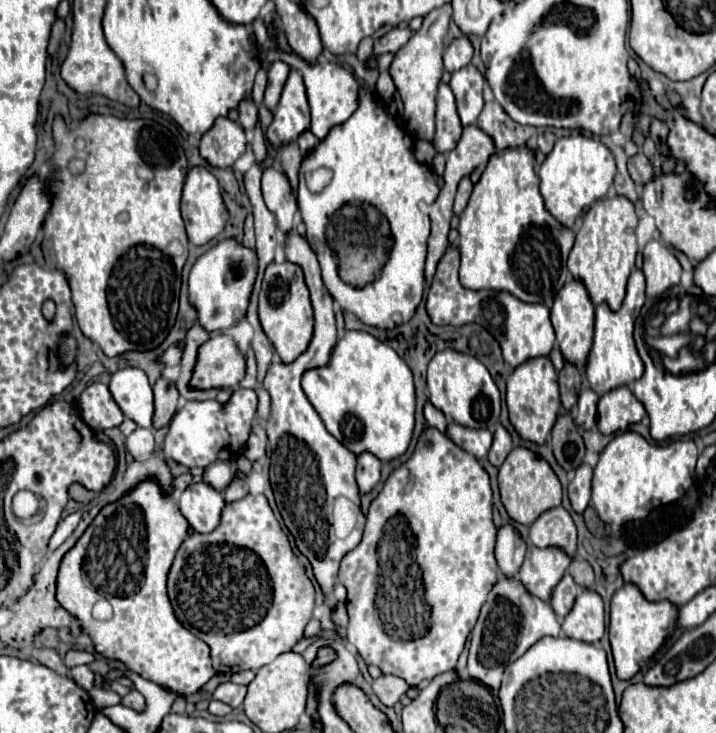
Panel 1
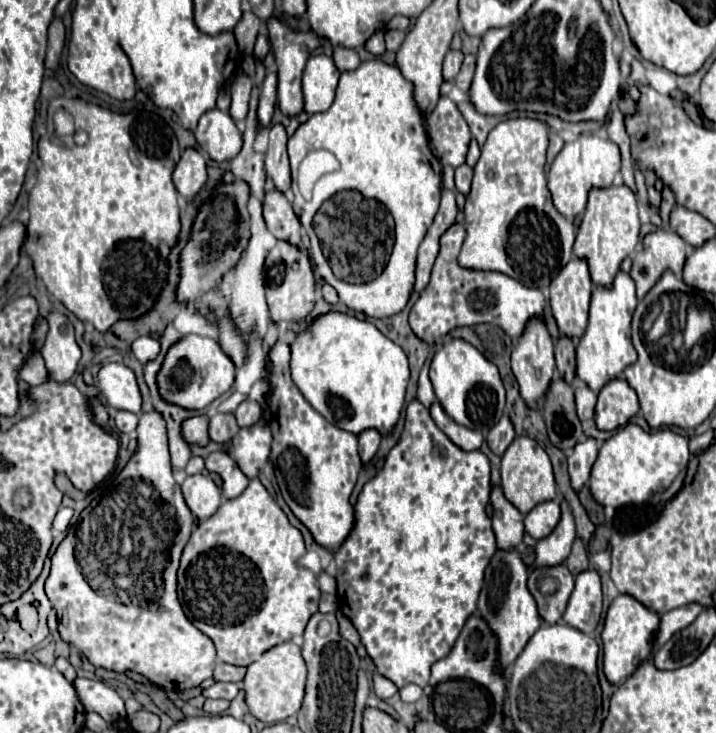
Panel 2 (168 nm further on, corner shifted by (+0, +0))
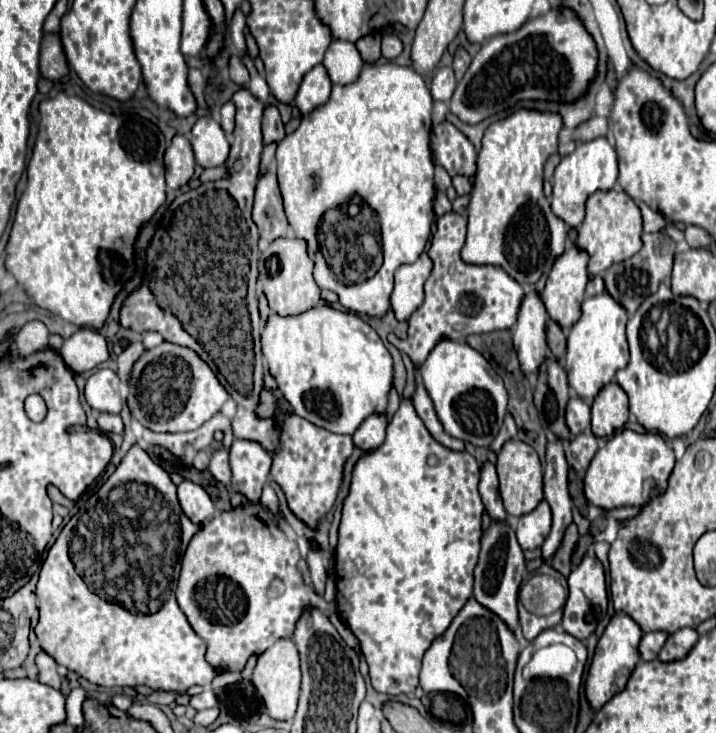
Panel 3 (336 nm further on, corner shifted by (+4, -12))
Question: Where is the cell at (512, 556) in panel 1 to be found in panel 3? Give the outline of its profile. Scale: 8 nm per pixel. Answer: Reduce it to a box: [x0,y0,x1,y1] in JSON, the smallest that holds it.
[480,464,506,520]

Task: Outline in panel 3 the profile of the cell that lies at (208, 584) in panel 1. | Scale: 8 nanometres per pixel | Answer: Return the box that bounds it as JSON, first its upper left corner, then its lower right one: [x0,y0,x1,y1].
[176,502,337,672]

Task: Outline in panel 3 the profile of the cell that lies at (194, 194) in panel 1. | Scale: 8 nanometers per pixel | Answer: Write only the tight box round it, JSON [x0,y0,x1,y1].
[164,134,196,190]

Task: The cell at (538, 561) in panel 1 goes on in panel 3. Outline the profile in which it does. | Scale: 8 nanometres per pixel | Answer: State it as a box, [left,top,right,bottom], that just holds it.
[542,440,572,560]

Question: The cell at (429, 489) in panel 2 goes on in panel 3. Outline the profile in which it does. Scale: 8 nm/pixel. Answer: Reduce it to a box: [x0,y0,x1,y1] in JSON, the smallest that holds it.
[334,398,484,696]

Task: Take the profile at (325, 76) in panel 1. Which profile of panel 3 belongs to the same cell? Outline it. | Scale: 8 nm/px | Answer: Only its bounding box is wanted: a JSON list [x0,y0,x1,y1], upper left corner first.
[294,64,332,114]

